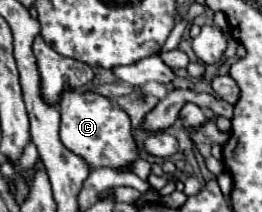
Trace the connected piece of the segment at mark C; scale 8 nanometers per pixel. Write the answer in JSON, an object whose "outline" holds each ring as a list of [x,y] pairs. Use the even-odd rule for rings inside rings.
{"outline":[[[77,88],[63,92],[59,100],[61,112],[61,142],[67,150],[87,160],[91,170],[97,168],[111,168],[117,172],[131,170],[133,164],[139,160],[139,148],[131,132],[129,114],[113,102],[113,98],[101,96],[97,92],[81,92]]]}

